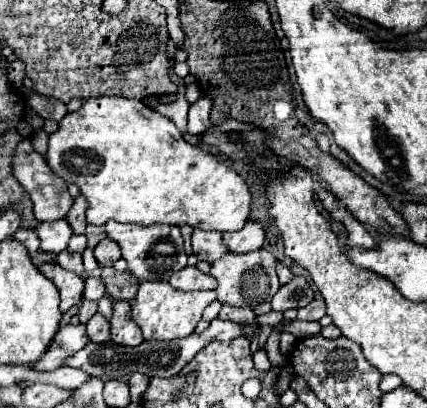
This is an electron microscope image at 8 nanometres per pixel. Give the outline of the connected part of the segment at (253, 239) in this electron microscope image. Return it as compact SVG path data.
M249 219L247 225L243 229L239 229L239 231L223 233L223 243L233 253L249 253L249 251L261 249L263 241L265 241L263 227L257 221L253 221L253 219Z

